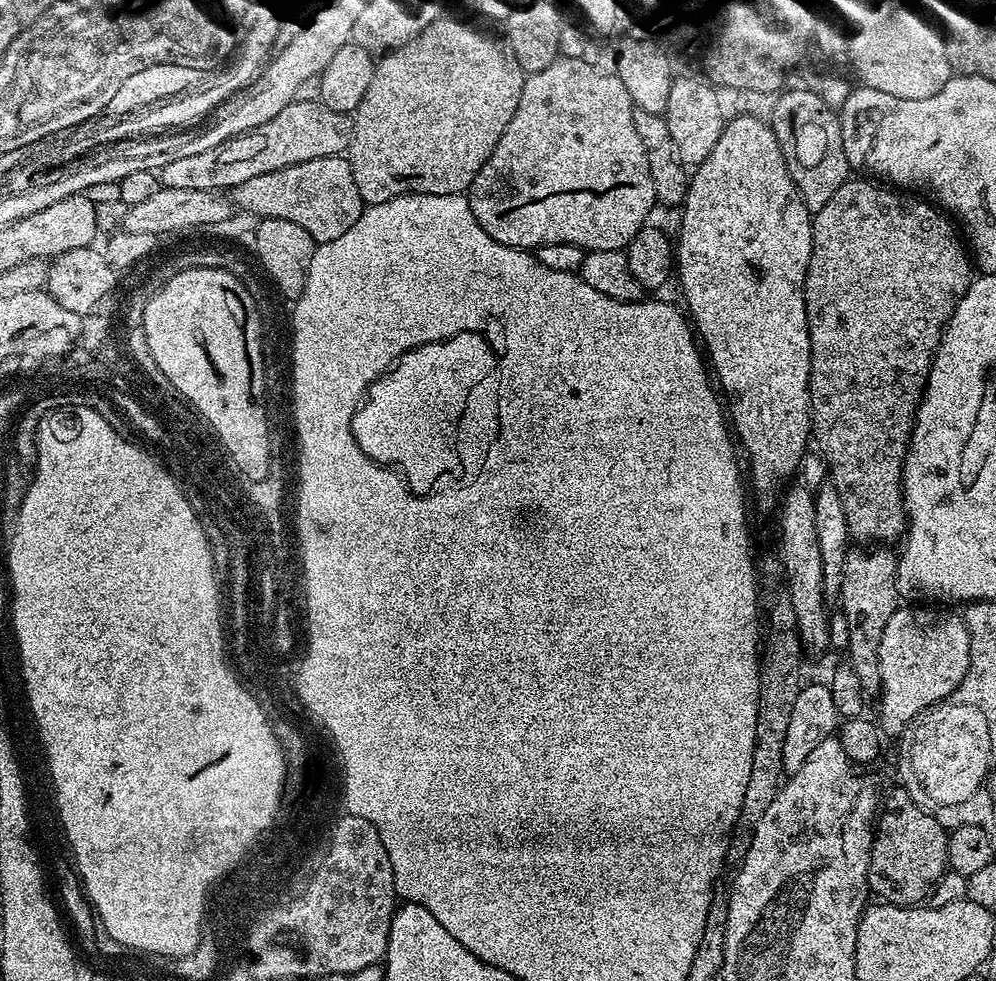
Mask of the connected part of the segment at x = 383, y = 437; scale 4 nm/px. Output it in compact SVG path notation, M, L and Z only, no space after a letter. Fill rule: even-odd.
M463 332L405 352L368 387L359 408L352 415L352 433L358 446L374 462L399 472L408 489L420 496L466 487L484 468L498 435L495 411L468 412L468 403L472 395L494 376L497 368L498 357L487 335L478 332Z

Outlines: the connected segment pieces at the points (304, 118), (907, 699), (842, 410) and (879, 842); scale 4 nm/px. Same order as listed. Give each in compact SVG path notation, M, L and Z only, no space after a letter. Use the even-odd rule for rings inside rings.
M293 100L286 110L281 110L277 116L270 118L270 122L258 126L249 132L238 134L226 142L218 142L210 150L202 150L202 154L185 151L173 156L166 166L158 170L160 186L170 190L231 190L242 182L250 182L250 178L258 178L258 174L270 174L270 170L282 170L286 166L294 166L298 162L310 162L314 158L338 156L348 151L348 144L352 141L352 121L347 115L338 110L330 110L330 106L319 100Z
M904 604L896 609L886 622L886 629L879 640L880 672L880 716L878 724L888 737L899 737L916 715L930 706L945 699L950 693L942 692L942 658L952 656L952 646L942 640L940 632L934 632L934 626L926 622L926 616L918 614L935 614L937 607L920 604ZM902 614L908 614L902 618Z
M849 178L842 186L838 186L838 190L834 190L834 194L830 194L830 202L826 202L826 206L822 206L822 210L818 210L812 216L812 253L804 275L804 305L808 315L808 337L812 347L812 365L808 379L808 393L812 407L812 436L815 447L816 444L820 447L817 448L819 455L824 457L824 462L828 465L830 483L838 490L838 498L842 498L842 506L846 510L848 534L853 541L892 542L888 540L899 541L905 535L906 517L902 477L904 456L908 452L908 441L912 438L916 409L920 407L920 397L924 394L924 387L928 385L932 358L937 346L940 345L944 328L954 314L956 304L964 297L974 279L974 268L970 263L969 253L953 221L927 199L926 201L915 200L912 196L915 195L905 194L888 186L877 186L868 178Z
M896 786L896 789L889 794L888 797L883 797L882 807L878 812L878 819L874 824L874 839L872 842L872 860L868 863L868 887L873 897L879 898L881 901L898 904L901 906L916 906L921 902L929 899L932 888L940 880L940 877L944 875L946 871L946 865L948 863L948 832L946 831L943 824L937 822L930 814L926 814L922 811L915 802L910 798L910 794L904 791L900 786Z

